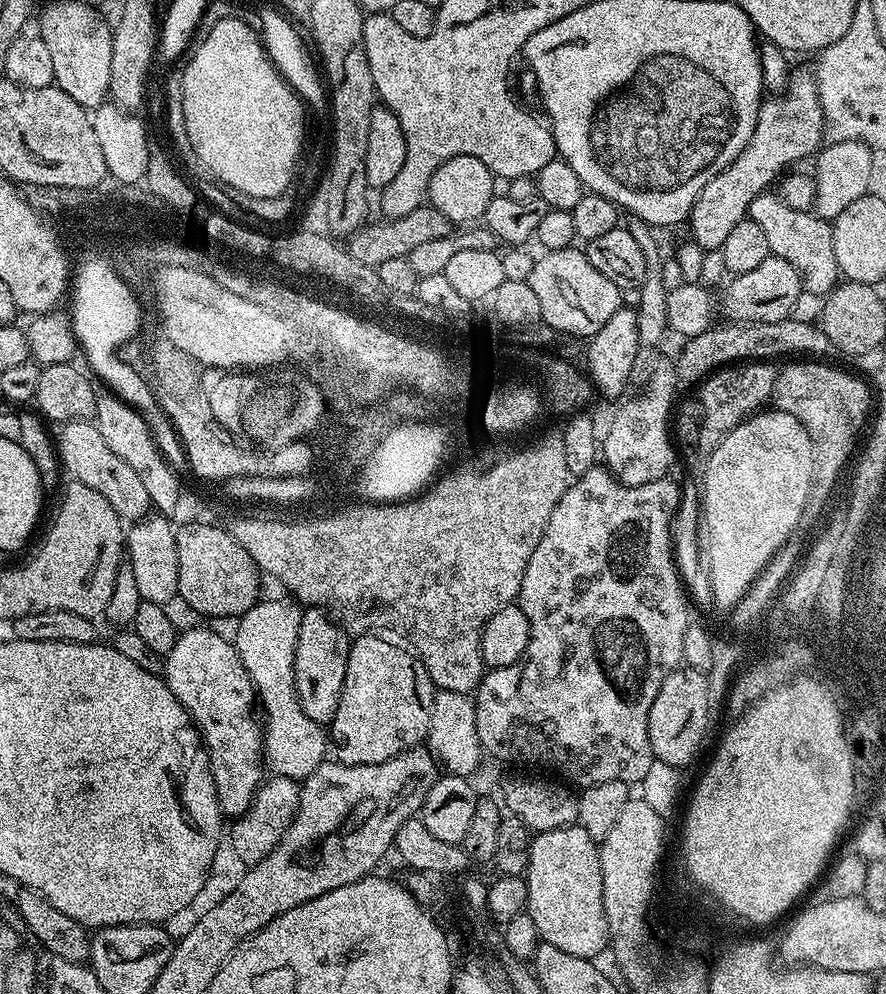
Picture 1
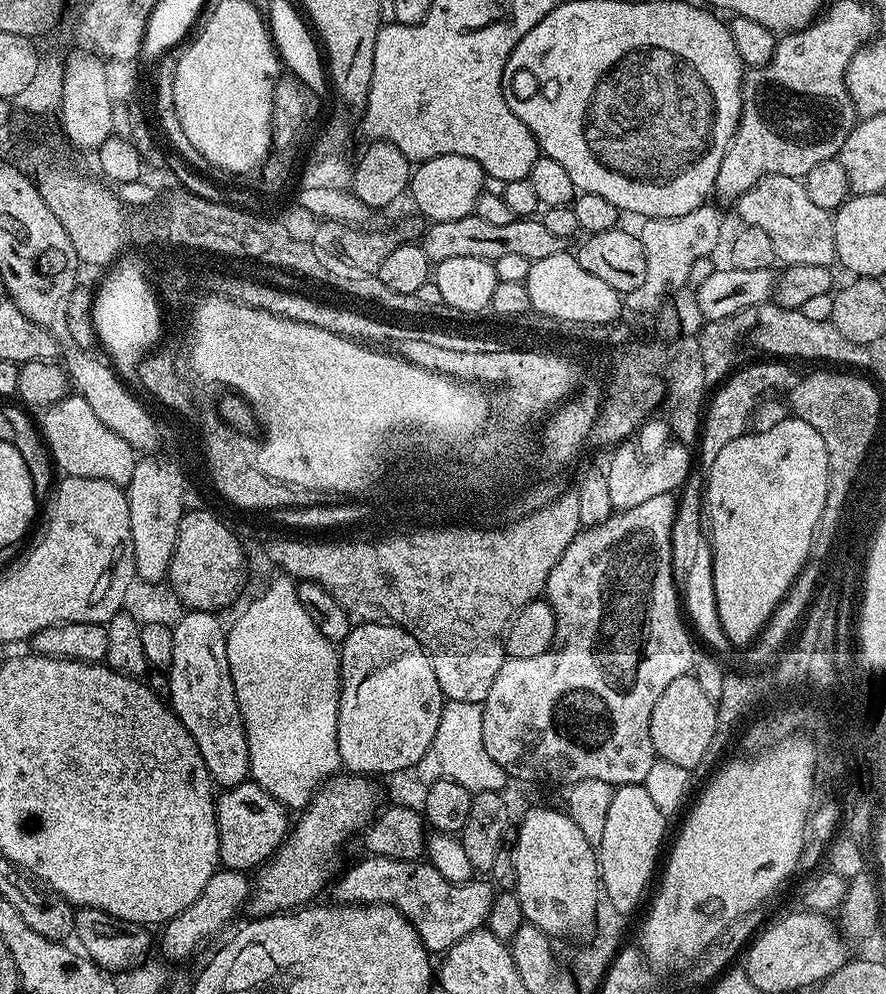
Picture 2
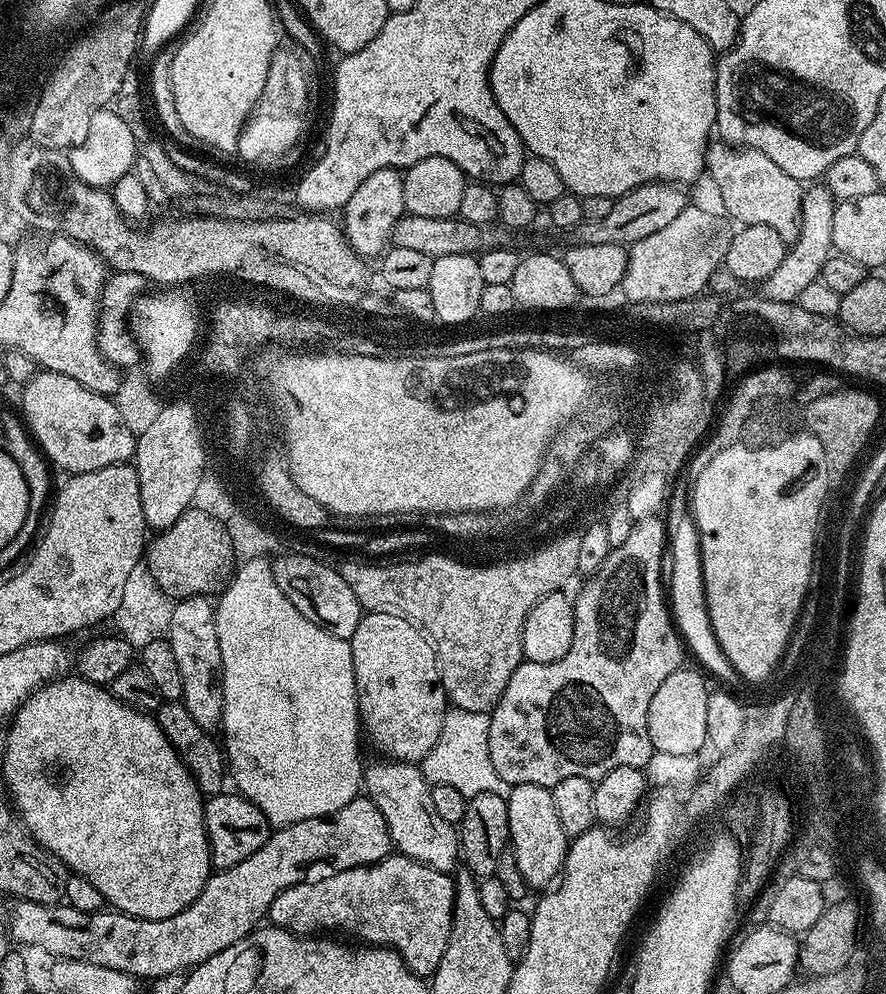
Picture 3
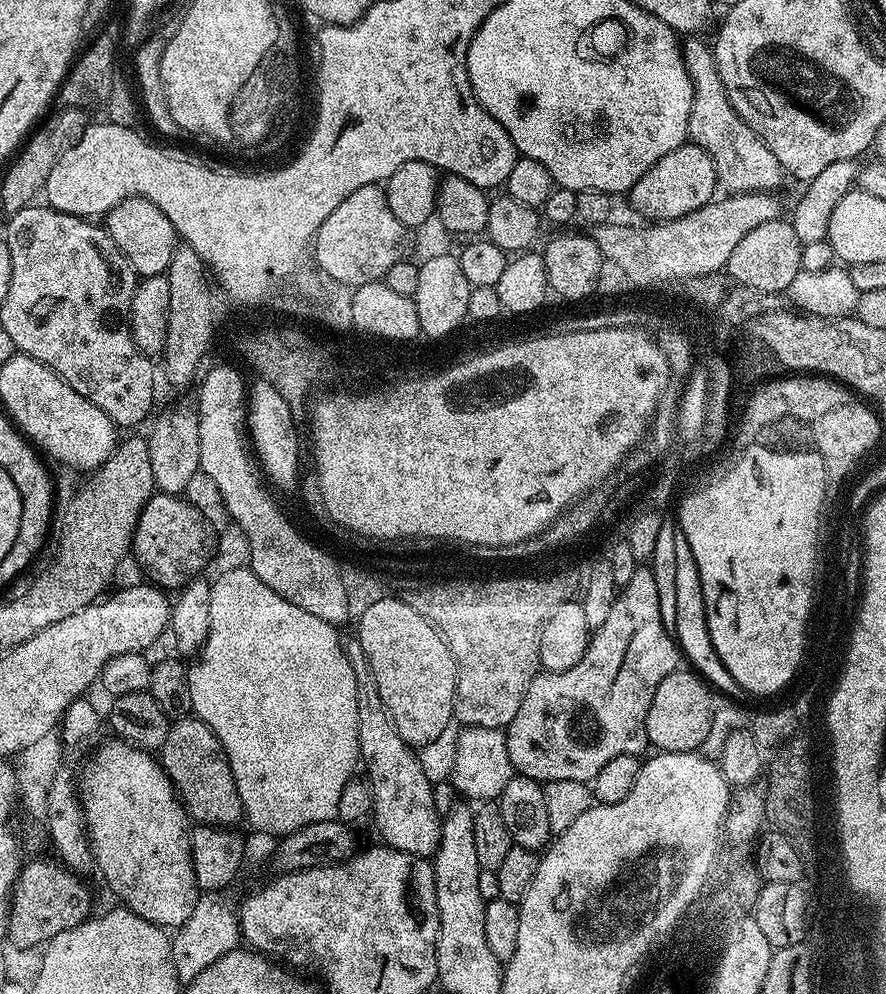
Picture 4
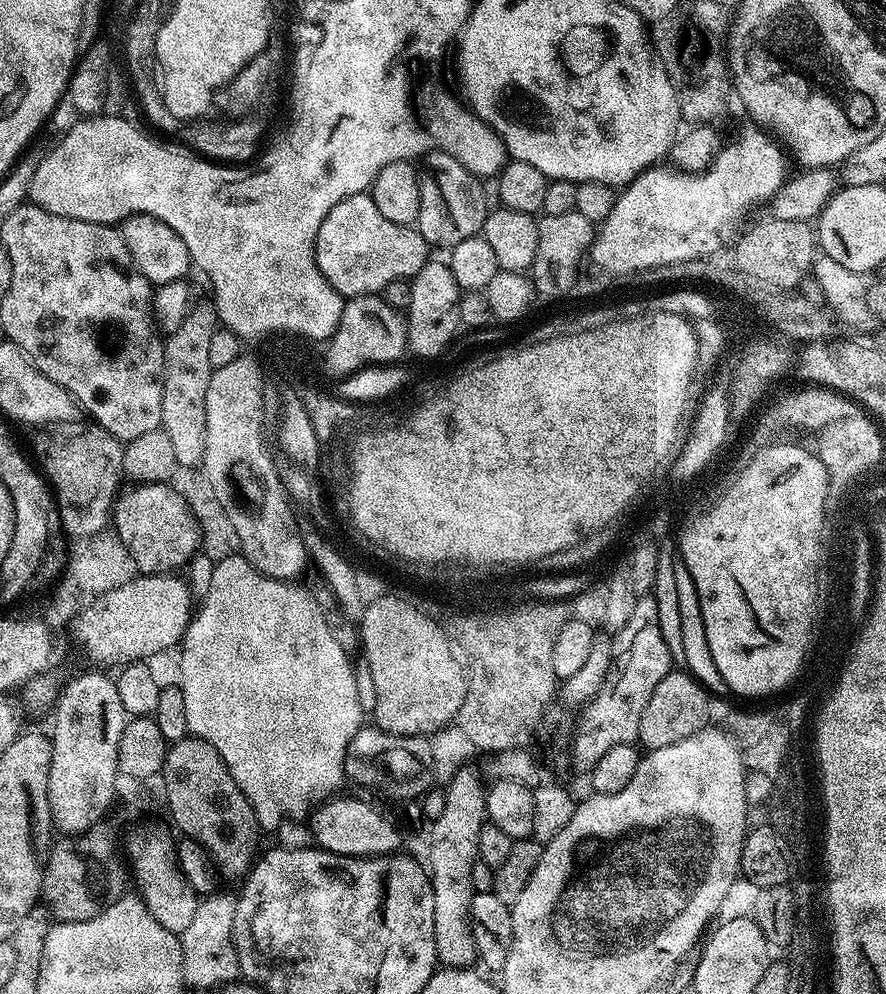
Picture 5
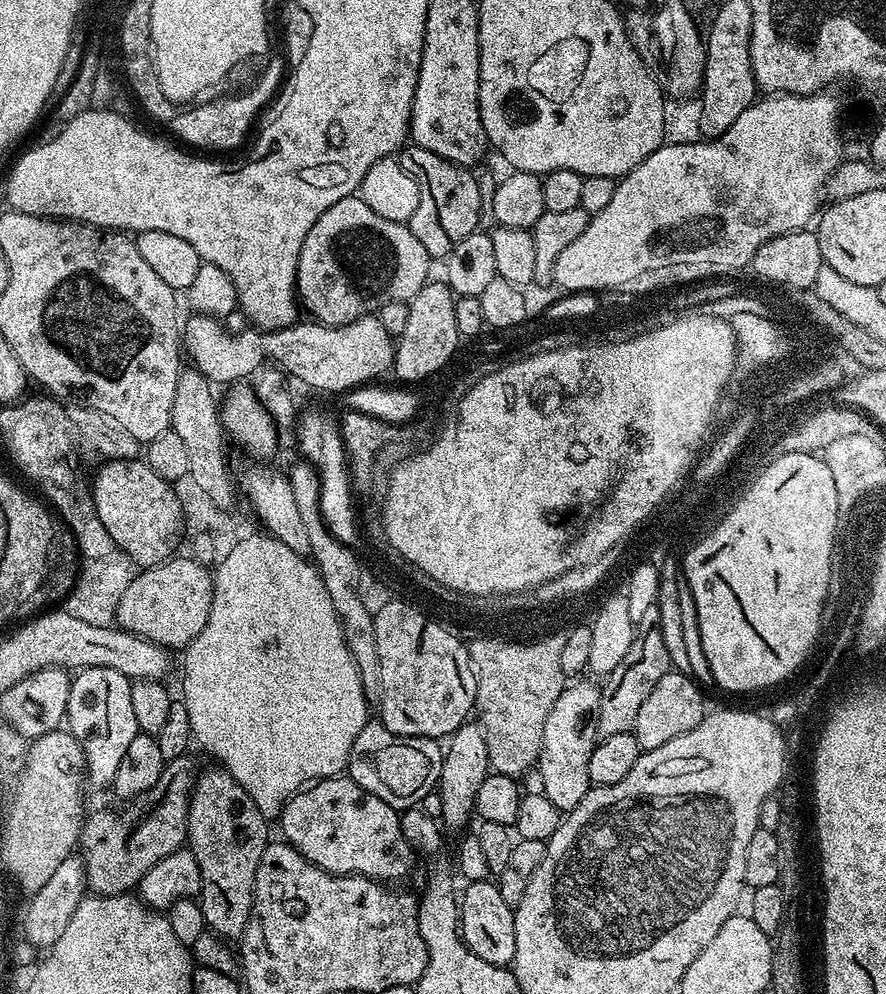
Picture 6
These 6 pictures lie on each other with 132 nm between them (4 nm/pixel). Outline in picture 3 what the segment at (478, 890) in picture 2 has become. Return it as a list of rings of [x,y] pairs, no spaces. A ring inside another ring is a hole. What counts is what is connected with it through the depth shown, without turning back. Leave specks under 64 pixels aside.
[[[393,854],[373,864],[342,870],[342,874],[322,878],[322,882],[295,884],[282,890],[282,894],[274,898],[267,919],[275,927],[286,928],[298,936],[320,934],[325,928],[328,934],[345,932],[348,936],[356,935],[360,939],[357,941],[368,946],[387,946],[404,959],[414,975],[430,978],[438,970],[442,954],[446,954],[446,946],[450,942],[455,897],[456,885],[449,873],[431,869],[408,856]]]

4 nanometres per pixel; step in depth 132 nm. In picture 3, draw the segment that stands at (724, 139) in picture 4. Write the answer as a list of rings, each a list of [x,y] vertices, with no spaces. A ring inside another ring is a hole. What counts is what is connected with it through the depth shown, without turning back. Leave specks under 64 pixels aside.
[[[712,142],[704,156],[704,166],[706,176],[712,179],[712,184],[724,203],[723,211],[737,225],[770,226],[770,230],[775,230],[786,242],[798,239],[805,189],[801,181],[786,174],[786,170],[782,170],[778,162],[770,162],[766,154],[753,148]]]

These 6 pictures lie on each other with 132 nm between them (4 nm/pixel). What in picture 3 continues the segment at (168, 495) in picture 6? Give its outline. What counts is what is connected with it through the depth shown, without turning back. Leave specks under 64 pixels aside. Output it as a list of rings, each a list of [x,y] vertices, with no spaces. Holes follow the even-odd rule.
[[[191,506],[173,525],[153,536],[146,544],[146,570],[152,575],[153,585],[172,596],[173,601],[191,596],[211,597],[228,583],[234,571],[230,534],[224,523],[206,514],[206,510]]]

